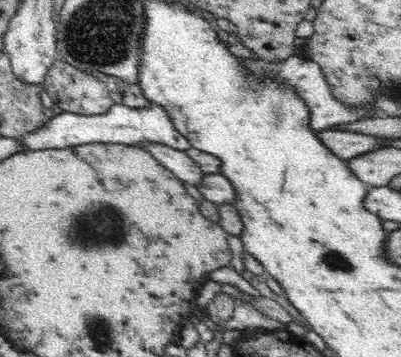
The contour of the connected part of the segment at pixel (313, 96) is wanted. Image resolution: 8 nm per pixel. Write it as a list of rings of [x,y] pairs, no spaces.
[[[293,55],[289,58],[279,60],[275,64],[269,61],[255,61],[245,59],[246,67],[252,70],[256,76],[270,76],[275,80],[282,80],[285,84],[290,84],[296,88],[298,95],[307,103],[312,112],[312,127],[319,131],[339,130],[343,126],[359,123],[364,120],[376,117],[374,106],[346,106],[341,101],[337,101],[330,92],[329,84],[325,81],[324,74],[321,73],[320,66],[310,59],[301,58],[300,55]]]

